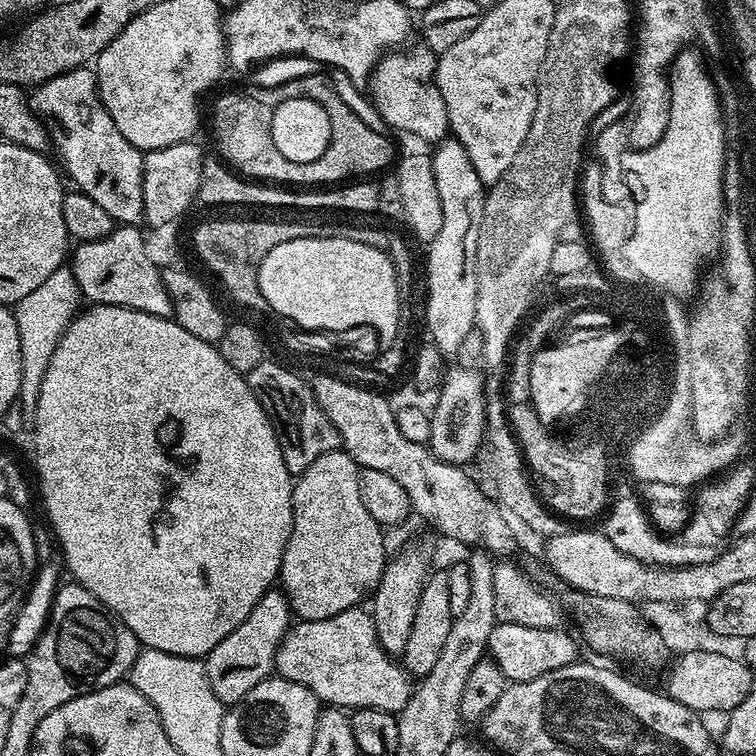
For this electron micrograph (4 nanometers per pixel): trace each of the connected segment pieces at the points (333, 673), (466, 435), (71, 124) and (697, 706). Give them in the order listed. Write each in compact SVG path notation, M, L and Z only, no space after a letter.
M357 606L334 614L334 618L321 620L300 620L293 623L284 635L284 641L276 651L275 675L282 680L298 682L316 695L317 700L341 710L373 708L384 712L399 714L414 691L413 681L399 663L394 662L387 650L378 642L376 627L371 611Z
M472 366L449 367L444 373L444 379L435 393L436 409L431 409L432 425L430 426L430 438L427 447L431 448L437 460L444 460L447 464L467 465L467 460L472 460L481 451L485 442L485 403L484 380L476 373L477 369Z
M91 67L75 68L66 74L58 74L50 78L44 84L35 85L31 93L30 103L32 111L39 116L45 128L48 130L50 144L53 149L60 151L64 159L63 171L68 171L67 179L73 180L75 187L84 192L98 206L106 209L106 214L120 226L136 226L144 220L144 199L142 198L142 186L144 185L144 158L145 153L126 142L122 138L122 130L114 126L114 118L106 110L106 106L100 101L100 92L96 88L96 73Z
M682 652L675 657L672 669L668 672L668 688L666 695L682 702L697 714L704 712L721 712L727 714L750 694L754 687L754 674L744 664L743 659L727 656L724 652Z

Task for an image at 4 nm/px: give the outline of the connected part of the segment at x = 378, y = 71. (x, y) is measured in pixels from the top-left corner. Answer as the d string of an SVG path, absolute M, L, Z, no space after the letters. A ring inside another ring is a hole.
M417 48L407 55L398 50L382 56L373 69L370 85L372 84L376 108L388 125L436 144L450 132L442 94L435 89L437 57L428 48Z

